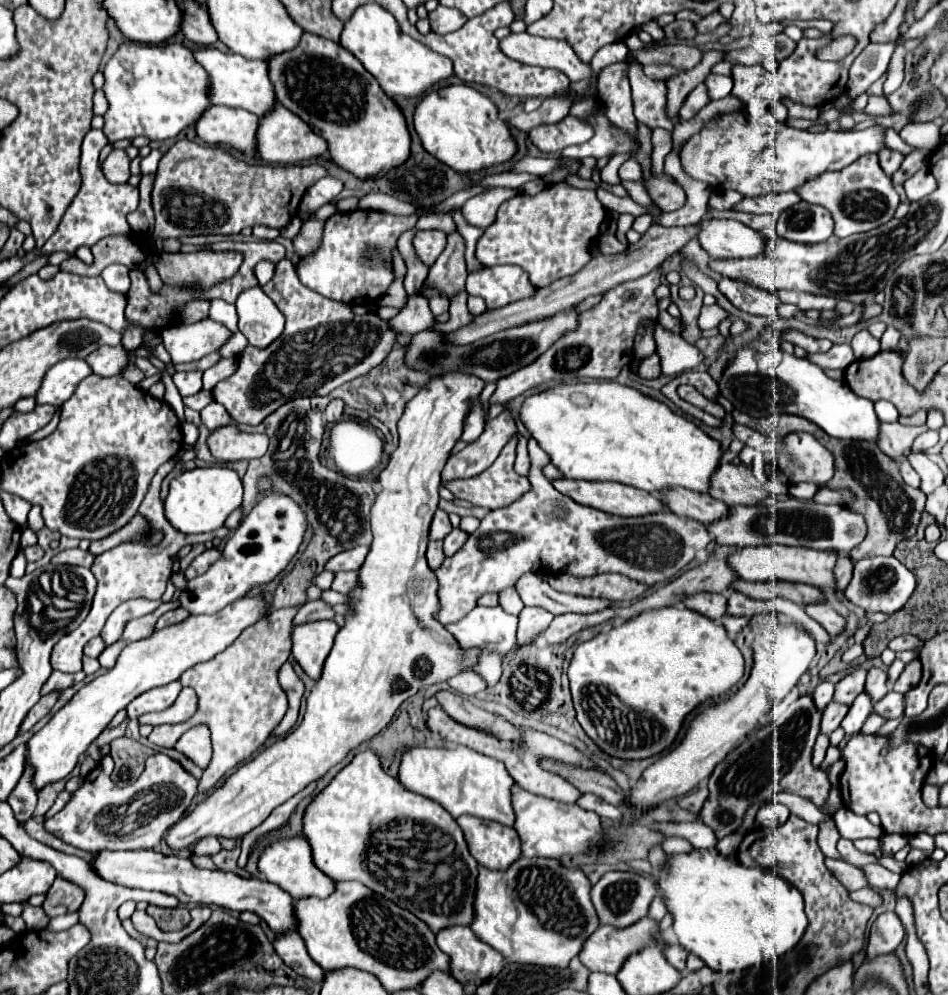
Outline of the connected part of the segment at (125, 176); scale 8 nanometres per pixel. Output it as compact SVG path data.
M113 150L105 162L103 162L103 172L105 176L109 178L109 182L115 182L115 184L123 184L129 180L131 172L129 172L129 156L125 154L125 150Z

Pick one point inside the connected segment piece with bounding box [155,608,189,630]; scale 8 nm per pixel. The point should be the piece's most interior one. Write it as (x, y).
(175, 616)

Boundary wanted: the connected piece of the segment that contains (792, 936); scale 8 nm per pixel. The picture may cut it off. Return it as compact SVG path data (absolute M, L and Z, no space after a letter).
M695 850L691 854L679 854L679 856L671 856L671 862L665 870L665 876L659 878L659 890L667 902L667 908L669 912L673 914L675 922L673 922L673 930L675 930L675 936L677 936L677 942L687 950L687 952L693 952L695 956L699 956L711 970L715 972L735 972L735 970L745 970L745 968L751 968L751 966L759 966L763 964L765 960L773 960L775 956L781 956L781 954L787 954L791 952L803 938L807 926L809 926L809 920L807 920L807 914L803 910L803 896L797 888L793 888L793 884L789 884L787 880L783 880L781 876L773 874L770 870L761 870L761 868L745 868L741 866L739 862L735 862L735 855L730 855L733 860L727 860L723 858L721 854L715 854L713 850Z

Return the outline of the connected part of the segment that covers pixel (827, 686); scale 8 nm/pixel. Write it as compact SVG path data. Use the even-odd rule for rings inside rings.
M823 680L815 692L813 692L813 702L817 708L825 708L831 700L833 700L833 692L835 692L835 684L829 680Z

